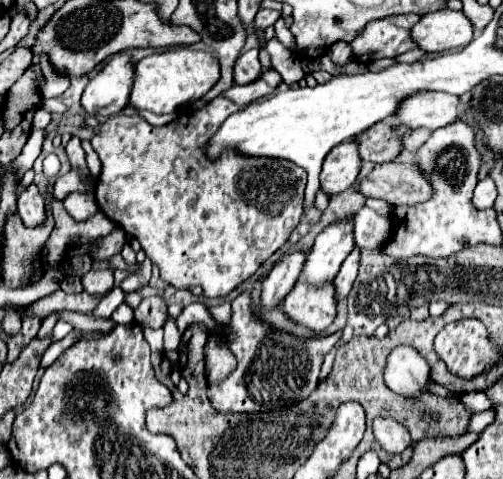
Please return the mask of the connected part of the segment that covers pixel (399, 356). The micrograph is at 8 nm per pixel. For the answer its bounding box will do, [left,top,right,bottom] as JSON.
[384,345,430,401]

